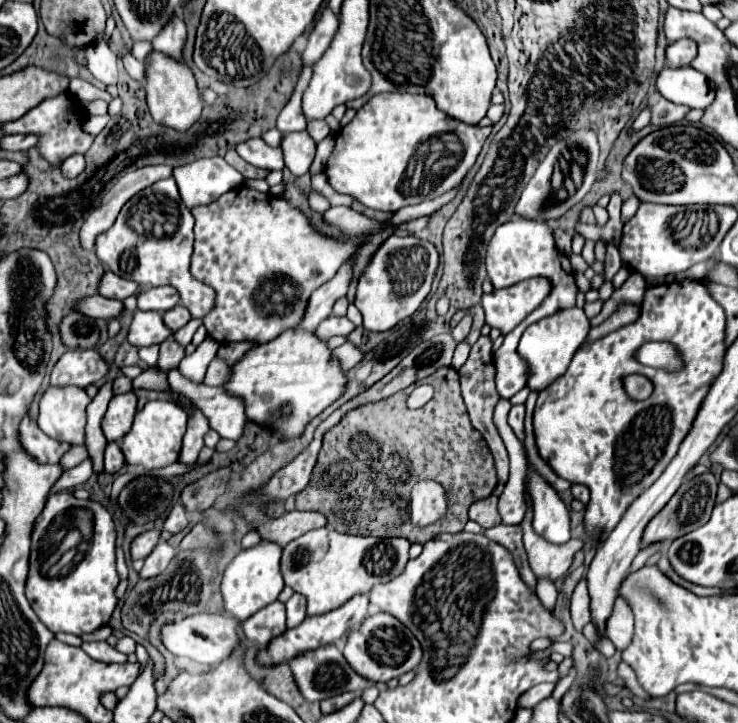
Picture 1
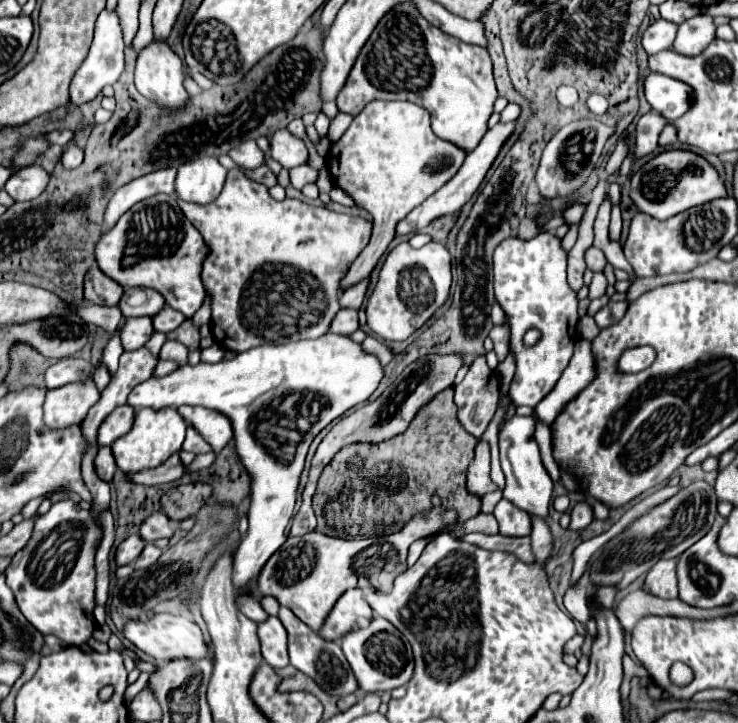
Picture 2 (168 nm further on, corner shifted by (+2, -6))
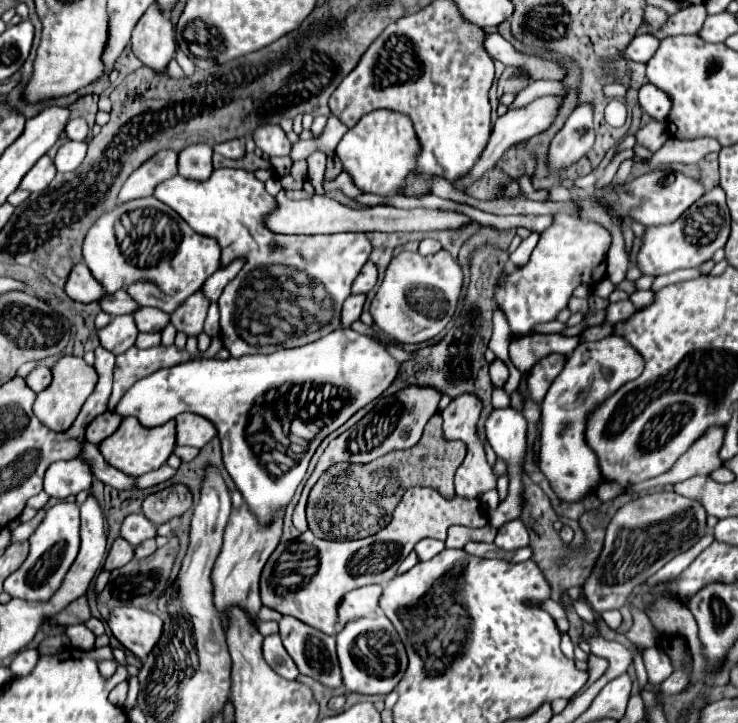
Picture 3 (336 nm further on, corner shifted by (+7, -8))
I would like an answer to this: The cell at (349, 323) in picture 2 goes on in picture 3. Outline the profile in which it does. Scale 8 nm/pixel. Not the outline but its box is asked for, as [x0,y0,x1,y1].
[342,294,366,328]

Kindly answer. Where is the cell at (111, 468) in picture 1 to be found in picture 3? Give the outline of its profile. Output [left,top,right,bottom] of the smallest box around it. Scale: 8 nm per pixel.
[43,458,94,500]

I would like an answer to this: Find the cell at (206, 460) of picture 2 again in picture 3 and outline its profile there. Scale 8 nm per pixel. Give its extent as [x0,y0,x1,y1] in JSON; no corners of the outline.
[136,464,176,488]

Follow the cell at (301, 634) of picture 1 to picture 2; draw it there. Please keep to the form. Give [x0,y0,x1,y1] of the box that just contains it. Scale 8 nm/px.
[317,588,371,642]

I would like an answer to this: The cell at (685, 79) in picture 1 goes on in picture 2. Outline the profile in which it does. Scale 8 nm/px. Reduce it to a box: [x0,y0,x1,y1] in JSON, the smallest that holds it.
[645,74,691,122]

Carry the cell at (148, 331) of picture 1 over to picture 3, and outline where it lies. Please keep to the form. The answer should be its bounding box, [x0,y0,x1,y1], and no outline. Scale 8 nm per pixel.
[98,316,138,354]

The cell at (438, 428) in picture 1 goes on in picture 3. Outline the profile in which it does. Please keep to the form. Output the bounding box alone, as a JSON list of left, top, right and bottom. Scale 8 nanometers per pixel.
[306,414,466,540]

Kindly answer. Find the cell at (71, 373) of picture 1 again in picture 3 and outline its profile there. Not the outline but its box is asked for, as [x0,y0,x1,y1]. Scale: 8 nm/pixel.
[24,364,52,392]

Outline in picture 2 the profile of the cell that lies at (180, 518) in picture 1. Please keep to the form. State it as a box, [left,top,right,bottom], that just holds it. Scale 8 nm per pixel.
[139,512,175,542]

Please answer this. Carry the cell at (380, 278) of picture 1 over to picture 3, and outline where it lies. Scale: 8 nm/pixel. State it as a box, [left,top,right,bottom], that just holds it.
[370,250,462,344]

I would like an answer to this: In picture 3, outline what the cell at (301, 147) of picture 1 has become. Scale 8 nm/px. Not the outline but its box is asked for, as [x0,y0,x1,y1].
[252,126,290,156]

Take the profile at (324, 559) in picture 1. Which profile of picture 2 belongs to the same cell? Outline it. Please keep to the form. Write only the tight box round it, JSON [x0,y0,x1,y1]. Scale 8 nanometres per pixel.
[259,498,457,630]

